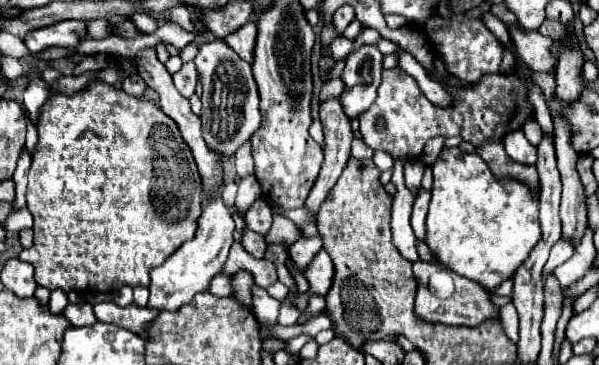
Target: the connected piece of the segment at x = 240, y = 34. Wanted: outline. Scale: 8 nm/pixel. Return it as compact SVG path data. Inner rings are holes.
M247 22L243 28L239 28L237 32L233 32L225 42L249 64L255 58L255 40L257 40L257 24L255 22Z

